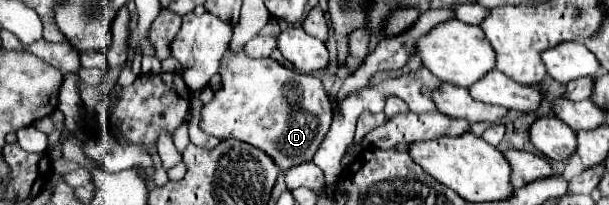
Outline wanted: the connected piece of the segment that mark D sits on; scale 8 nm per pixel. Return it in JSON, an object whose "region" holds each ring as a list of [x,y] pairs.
{"region":[[[227,48],[221,58],[219,74],[221,74],[221,90],[217,90],[213,94],[213,100],[201,108],[201,116],[199,116],[199,128],[205,134],[215,136],[219,140],[233,138],[251,144],[263,150],[281,168],[281,172],[287,172],[293,166],[313,160],[313,154],[319,150],[319,144],[329,132],[331,112],[333,112],[333,104],[317,76],[297,74],[281,66],[273,58],[249,58],[245,50],[233,52],[231,48]]]}

